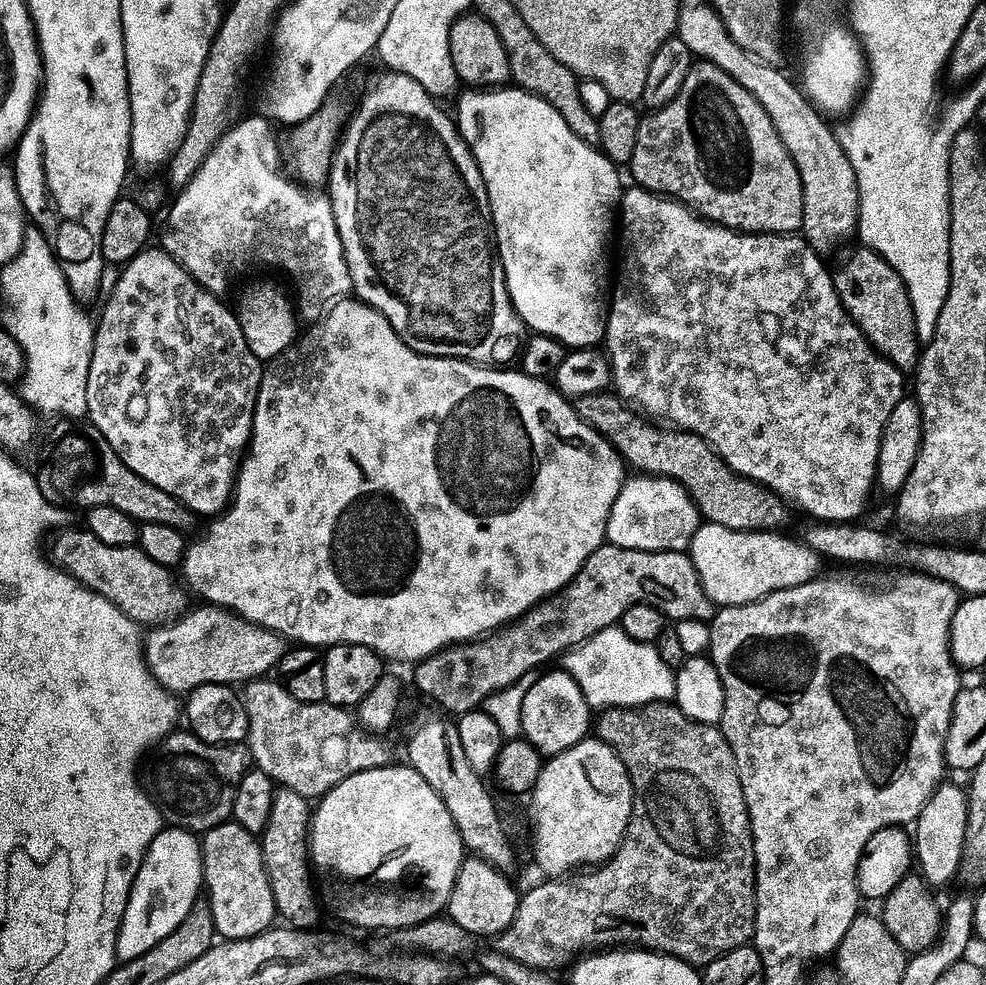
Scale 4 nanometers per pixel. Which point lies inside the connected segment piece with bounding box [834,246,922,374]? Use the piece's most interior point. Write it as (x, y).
(872, 292)

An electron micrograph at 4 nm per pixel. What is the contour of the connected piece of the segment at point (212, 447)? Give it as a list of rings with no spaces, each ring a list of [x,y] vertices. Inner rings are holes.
[[[149,246],[128,264],[123,265],[120,281],[112,288],[112,297],[104,308],[96,329],[96,345],[90,362],[90,378],[88,379],[88,415],[92,420],[91,427],[103,436],[106,442],[138,474],[138,478],[146,478],[150,486],[158,486],[158,490],[166,490],[178,502],[186,505],[197,517],[208,516],[216,518],[228,511],[232,497],[236,491],[236,477],[241,463],[252,443],[252,427],[256,413],[256,399],[260,383],[264,377],[265,365],[256,357],[254,350],[250,350],[250,342],[246,342],[244,328],[240,325],[240,317],[223,303],[221,297],[208,292],[195,280],[170,253],[160,246]]]

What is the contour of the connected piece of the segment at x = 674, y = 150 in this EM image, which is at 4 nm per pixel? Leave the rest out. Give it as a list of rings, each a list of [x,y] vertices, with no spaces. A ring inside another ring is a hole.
[[[707,62],[693,63],[681,92],[664,108],[655,109],[640,121],[638,146],[630,171],[637,185],[658,196],[677,200],[697,216],[731,232],[787,236],[804,227],[804,191],[798,166],[786,150],[770,114],[730,74]]]

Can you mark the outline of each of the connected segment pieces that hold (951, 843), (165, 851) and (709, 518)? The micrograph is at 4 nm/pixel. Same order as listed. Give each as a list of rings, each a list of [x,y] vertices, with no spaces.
[[[945,782],[940,789],[930,798],[922,810],[922,814],[916,819],[914,825],[914,856],[918,861],[918,872],[923,877],[924,883],[929,889],[944,888],[960,872],[960,862],[966,858],[966,847],[968,845],[968,801],[969,793],[964,792],[956,784]]]
[[[175,826],[165,827],[148,847],[148,855],[140,868],[138,878],[132,883],[132,893],[126,906],[120,935],[116,938],[117,961],[140,959],[148,952],[148,928],[156,928],[160,919],[175,926],[191,912],[201,899],[204,888],[204,853],[202,844],[193,833]]]
[[[611,391],[579,397],[574,407],[585,424],[616,447],[629,469],[637,468],[635,471],[645,476],[673,480],[685,488],[699,508],[701,517],[709,524],[739,532],[776,532],[784,530],[788,519],[794,515],[793,509],[781,496],[776,496],[763,484],[739,476],[701,436],[657,426]]]

